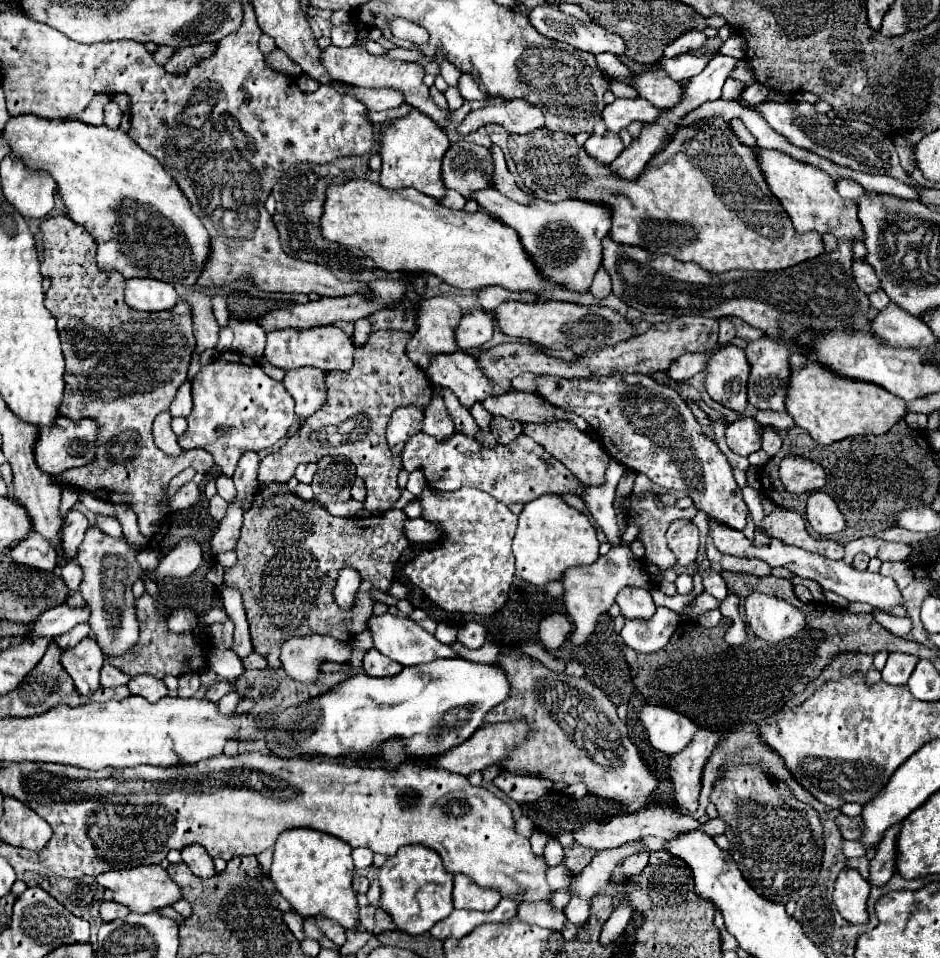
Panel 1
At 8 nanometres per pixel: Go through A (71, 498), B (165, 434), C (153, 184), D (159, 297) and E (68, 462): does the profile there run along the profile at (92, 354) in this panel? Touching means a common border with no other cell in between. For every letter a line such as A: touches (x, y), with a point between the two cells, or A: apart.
A: touches (72, 487)
B: touches (156, 444)
C: touches (96, 245)
D: touches (144, 311)
E: touches (95, 441)

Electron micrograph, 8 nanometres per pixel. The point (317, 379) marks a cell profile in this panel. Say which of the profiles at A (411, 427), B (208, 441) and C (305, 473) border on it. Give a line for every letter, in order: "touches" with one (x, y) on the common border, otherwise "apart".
A: apart
B: touches (292, 398)
C: apart

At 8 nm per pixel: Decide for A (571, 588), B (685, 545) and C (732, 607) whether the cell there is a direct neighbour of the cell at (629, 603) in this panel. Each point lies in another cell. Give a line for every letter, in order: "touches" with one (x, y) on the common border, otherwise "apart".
A: touches (630, 587)
B: apart
C: apart

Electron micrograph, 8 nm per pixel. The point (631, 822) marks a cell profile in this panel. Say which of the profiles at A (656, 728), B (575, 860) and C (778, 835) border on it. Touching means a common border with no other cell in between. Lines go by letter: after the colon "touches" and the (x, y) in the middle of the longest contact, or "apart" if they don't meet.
A: apart
B: touches (585, 847)
C: touches (725, 823)

